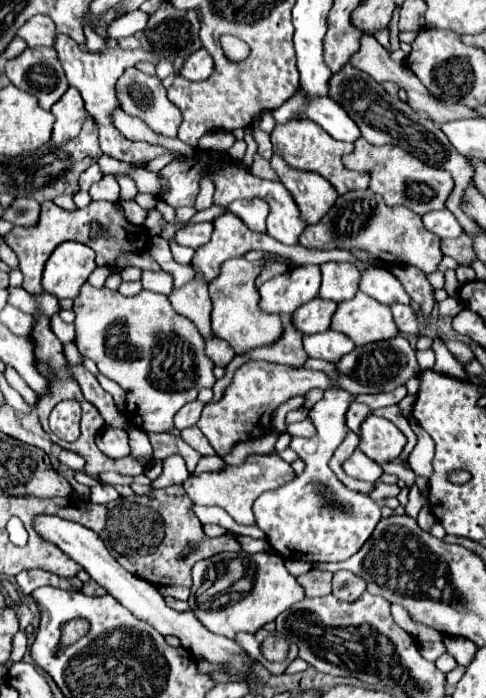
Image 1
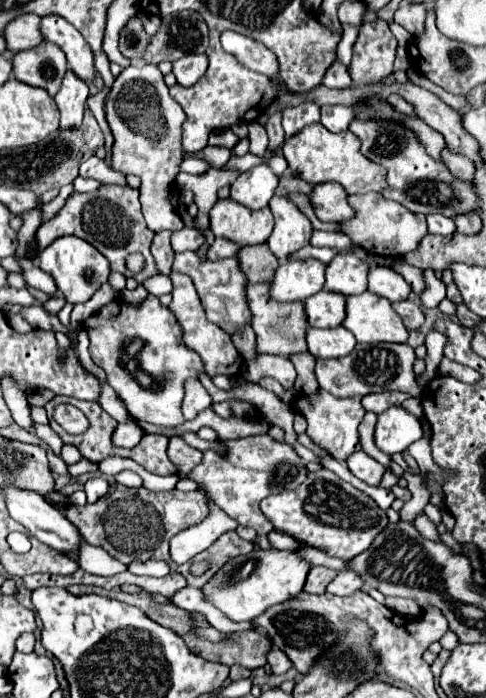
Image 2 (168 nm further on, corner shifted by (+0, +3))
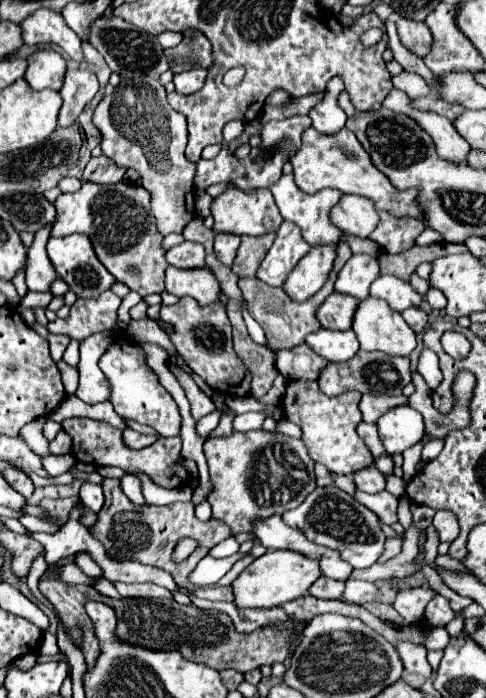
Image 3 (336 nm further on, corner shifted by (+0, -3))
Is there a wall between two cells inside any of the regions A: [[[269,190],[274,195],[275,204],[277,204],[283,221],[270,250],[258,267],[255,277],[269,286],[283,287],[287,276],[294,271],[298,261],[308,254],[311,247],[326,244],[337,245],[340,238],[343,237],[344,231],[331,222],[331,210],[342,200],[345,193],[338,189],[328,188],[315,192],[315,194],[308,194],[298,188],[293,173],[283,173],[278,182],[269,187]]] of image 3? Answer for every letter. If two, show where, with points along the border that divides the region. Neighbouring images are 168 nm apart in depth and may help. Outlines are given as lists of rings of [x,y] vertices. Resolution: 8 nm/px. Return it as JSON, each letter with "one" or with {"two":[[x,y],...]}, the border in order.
{"A":{"two":[[283,221],[286,219],[292,221],[300,229],[301,235],[311,246]]}}

